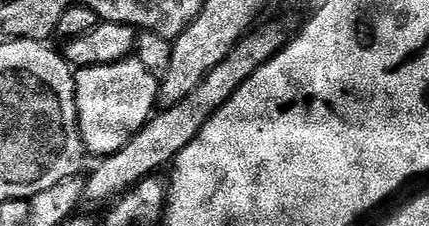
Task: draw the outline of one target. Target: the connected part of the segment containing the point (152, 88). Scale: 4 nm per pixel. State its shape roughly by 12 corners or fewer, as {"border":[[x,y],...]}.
{"border":[[136,57],[81,68],[83,148],[124,149],[159,106],[159,76]]}

